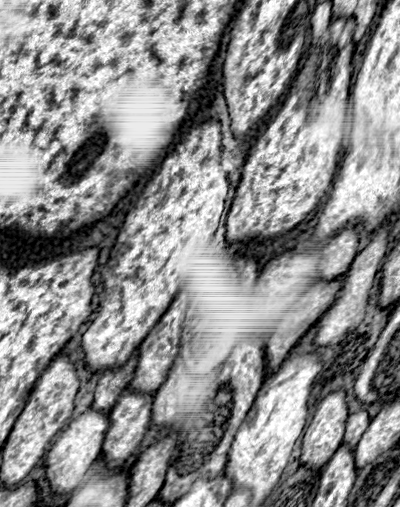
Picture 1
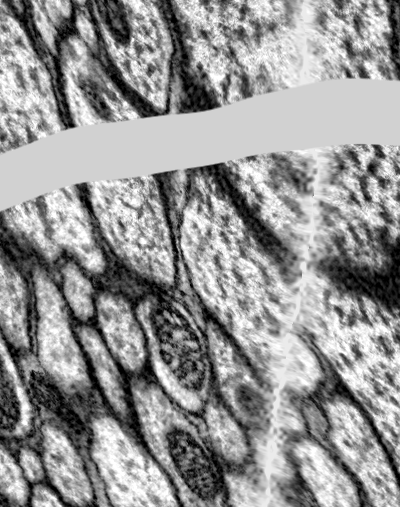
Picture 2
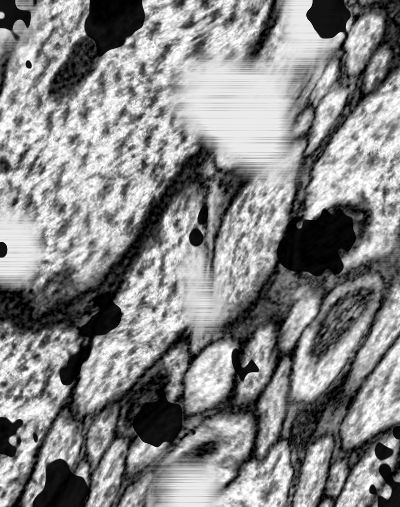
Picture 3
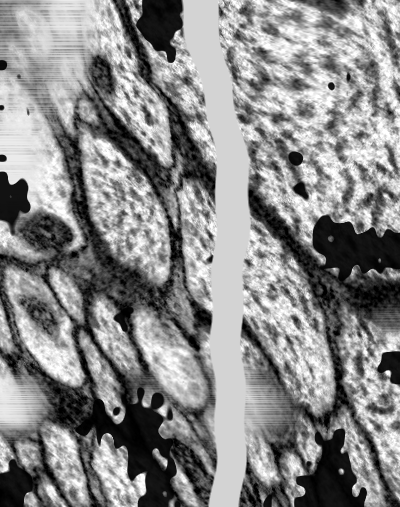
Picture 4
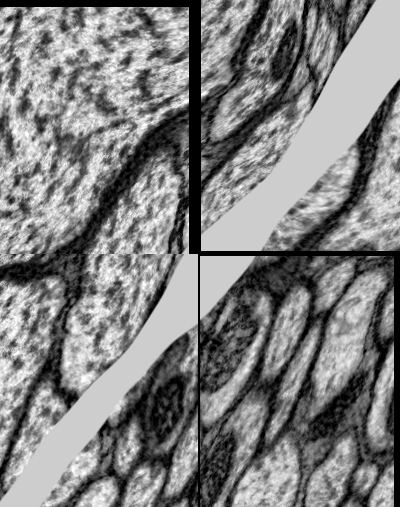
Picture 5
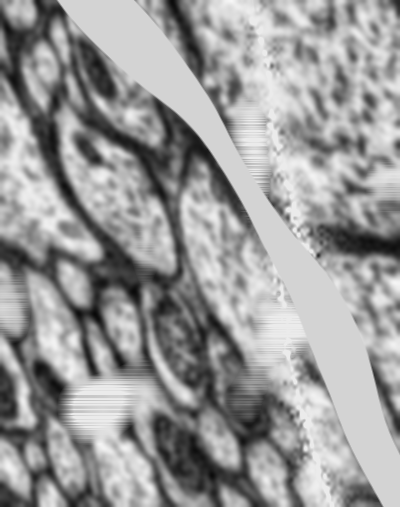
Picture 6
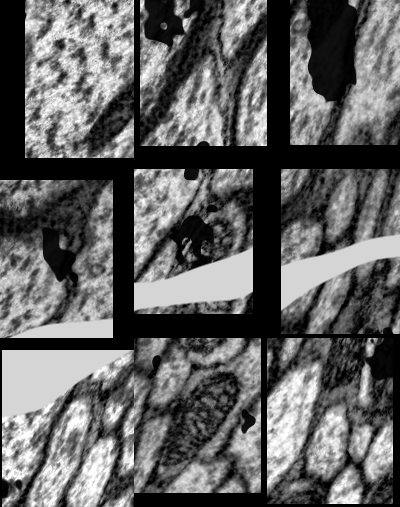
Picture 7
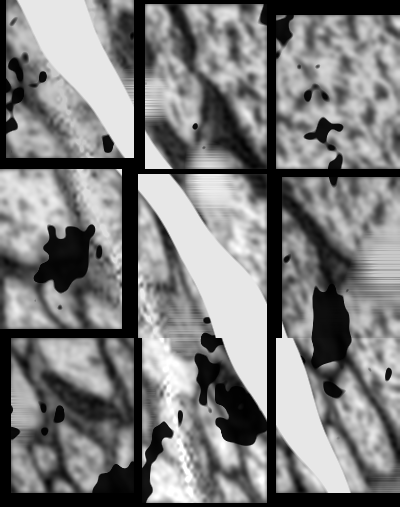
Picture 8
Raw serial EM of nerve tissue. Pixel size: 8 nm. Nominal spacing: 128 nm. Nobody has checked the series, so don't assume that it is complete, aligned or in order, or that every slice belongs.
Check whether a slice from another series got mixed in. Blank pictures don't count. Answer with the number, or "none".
none

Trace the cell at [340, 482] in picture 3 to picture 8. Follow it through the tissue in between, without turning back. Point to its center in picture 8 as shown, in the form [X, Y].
[46, 456]

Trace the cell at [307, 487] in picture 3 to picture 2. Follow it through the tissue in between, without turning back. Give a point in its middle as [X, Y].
[65, 468]

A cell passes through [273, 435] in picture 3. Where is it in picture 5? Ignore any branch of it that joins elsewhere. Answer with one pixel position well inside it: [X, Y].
[291, 384]

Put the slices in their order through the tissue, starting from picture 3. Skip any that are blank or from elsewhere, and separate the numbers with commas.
3, 4, 8, 5, 6, 2, 1, 7

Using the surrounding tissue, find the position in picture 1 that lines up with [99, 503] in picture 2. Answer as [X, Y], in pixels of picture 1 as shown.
[295, 470]

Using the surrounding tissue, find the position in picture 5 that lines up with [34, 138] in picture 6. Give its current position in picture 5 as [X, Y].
[384, 127]

